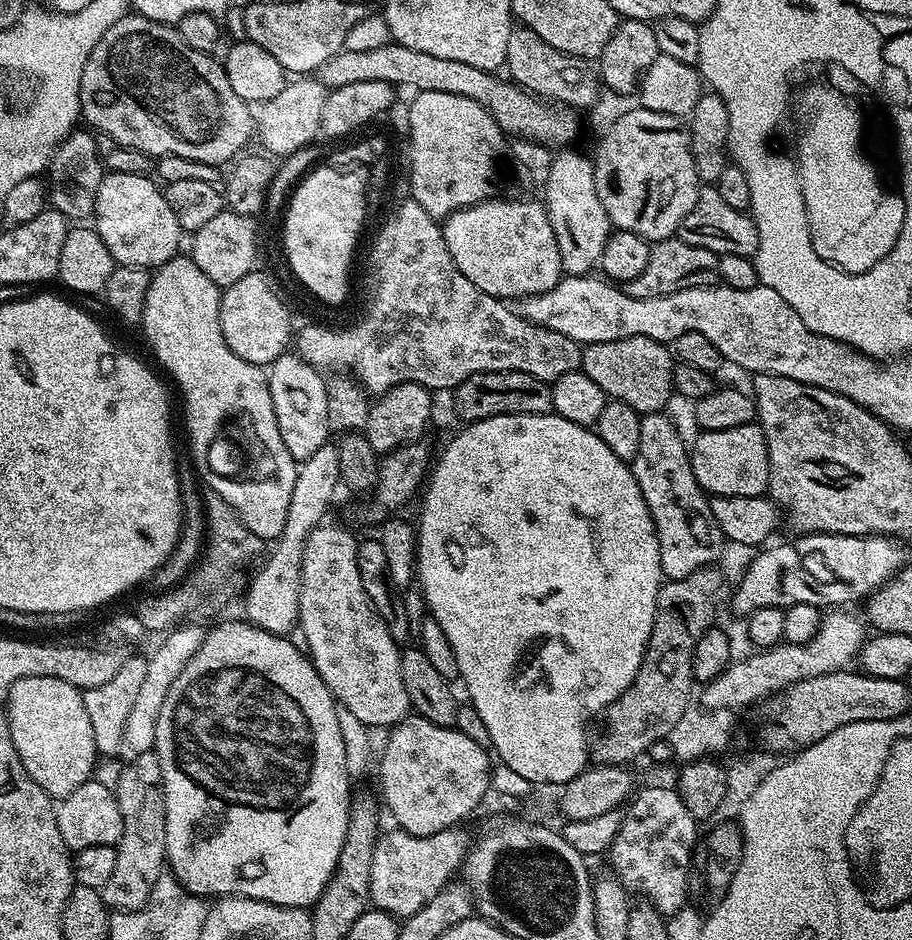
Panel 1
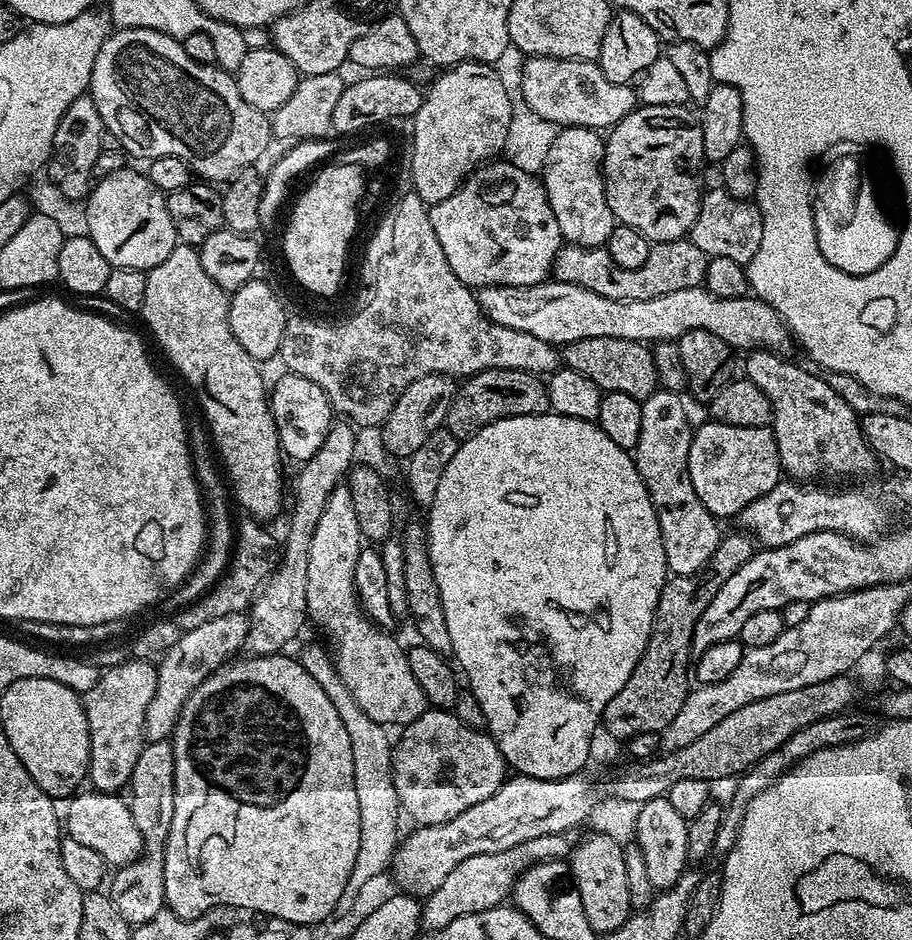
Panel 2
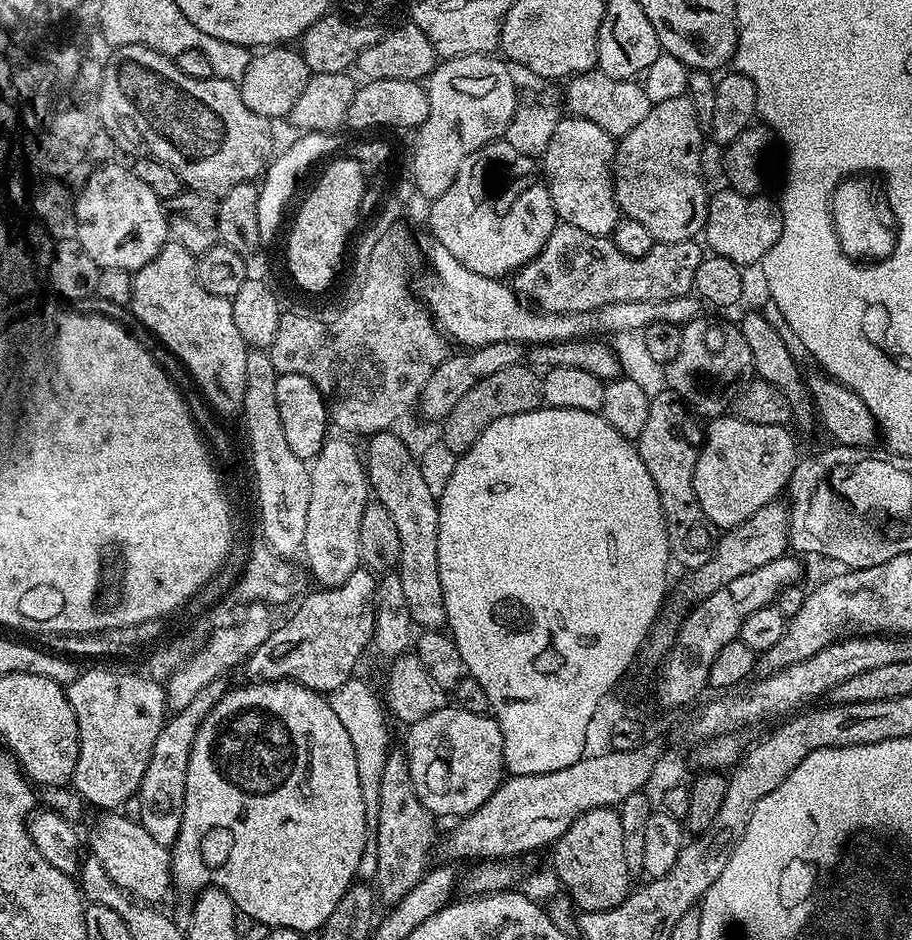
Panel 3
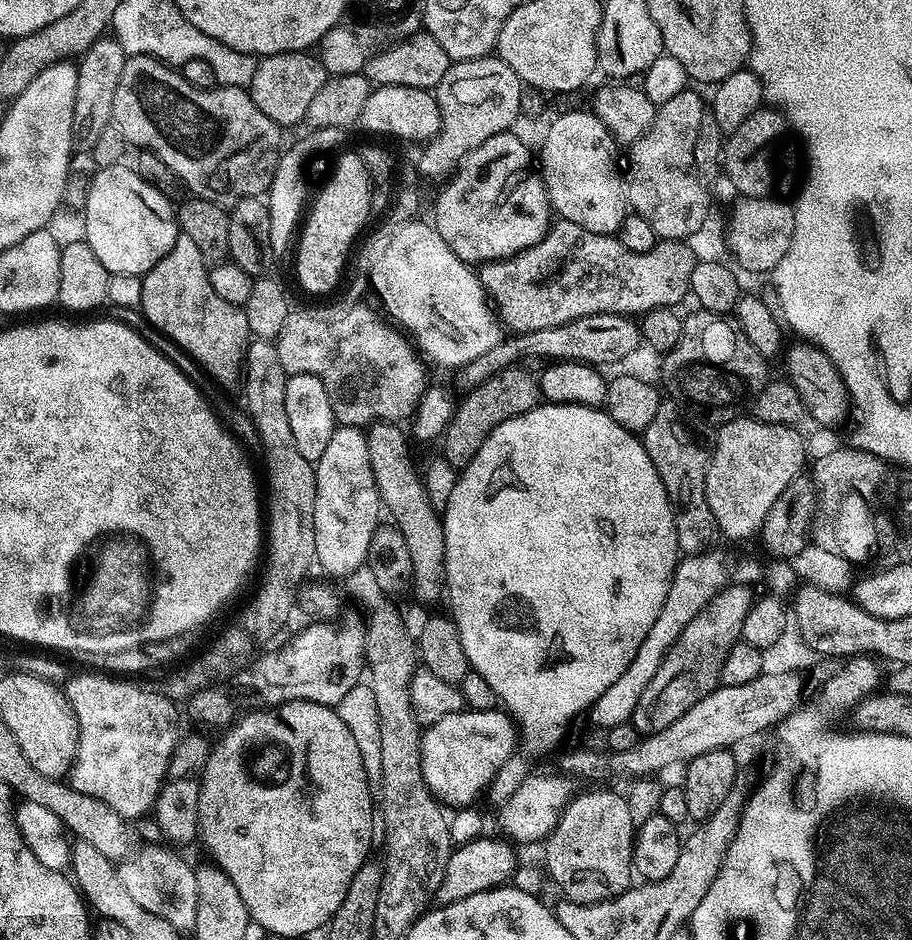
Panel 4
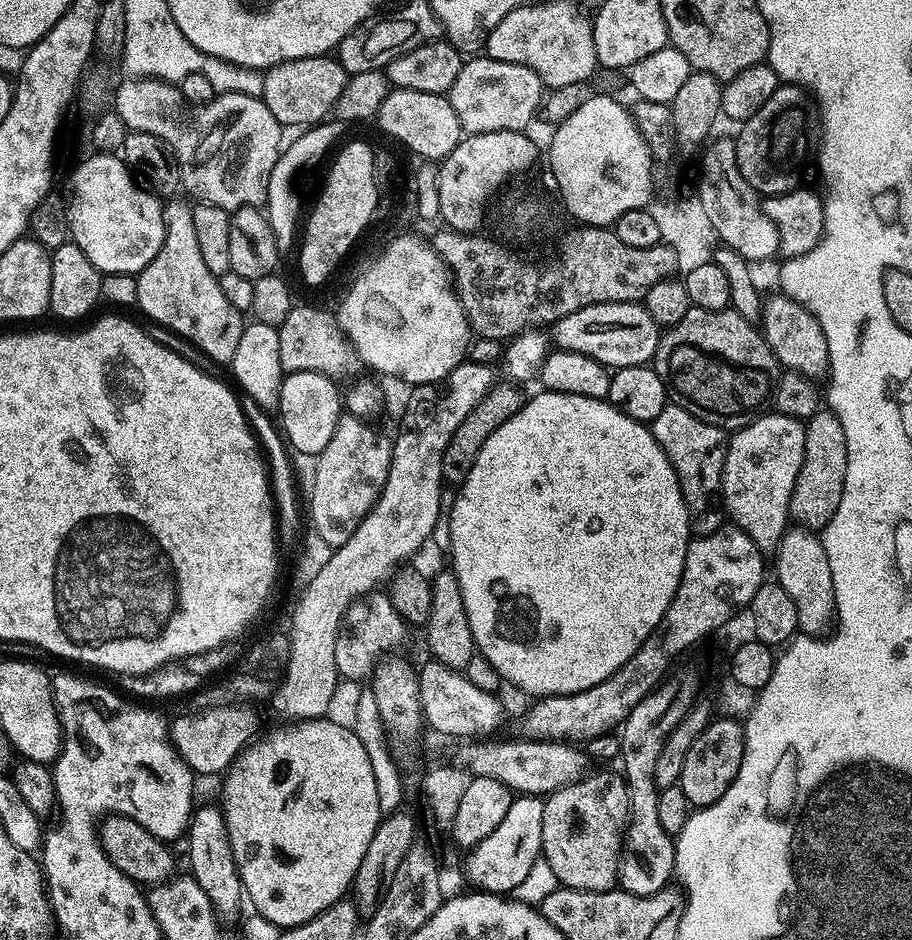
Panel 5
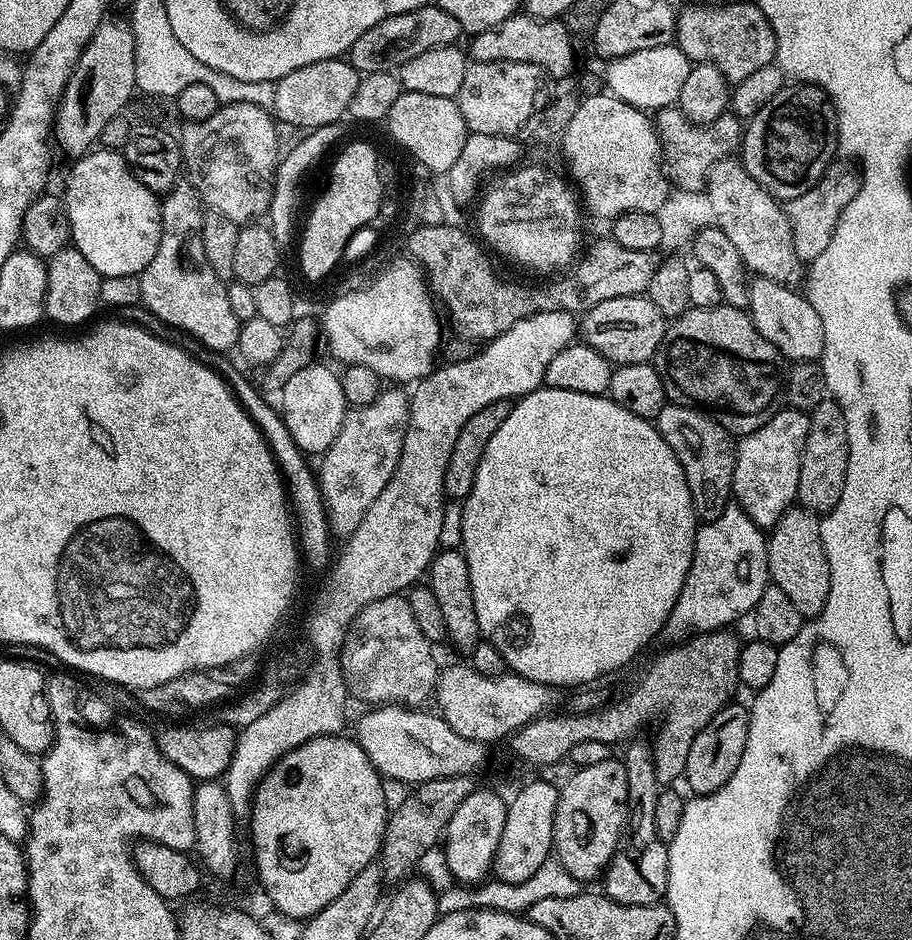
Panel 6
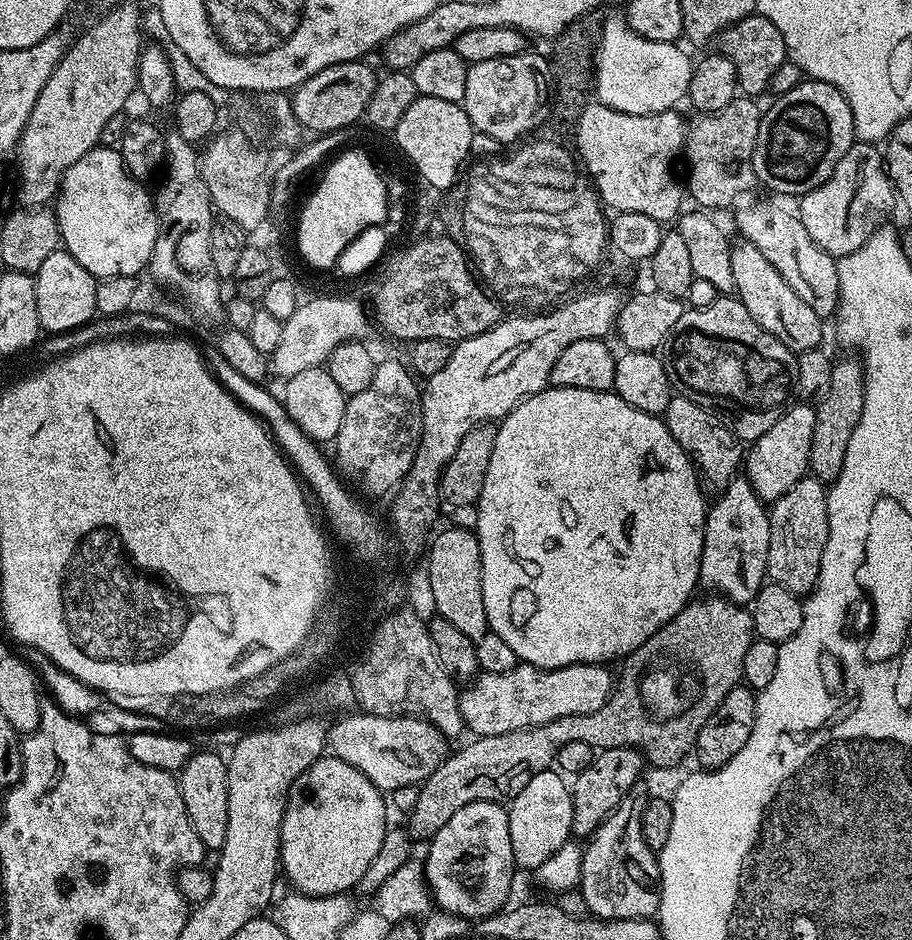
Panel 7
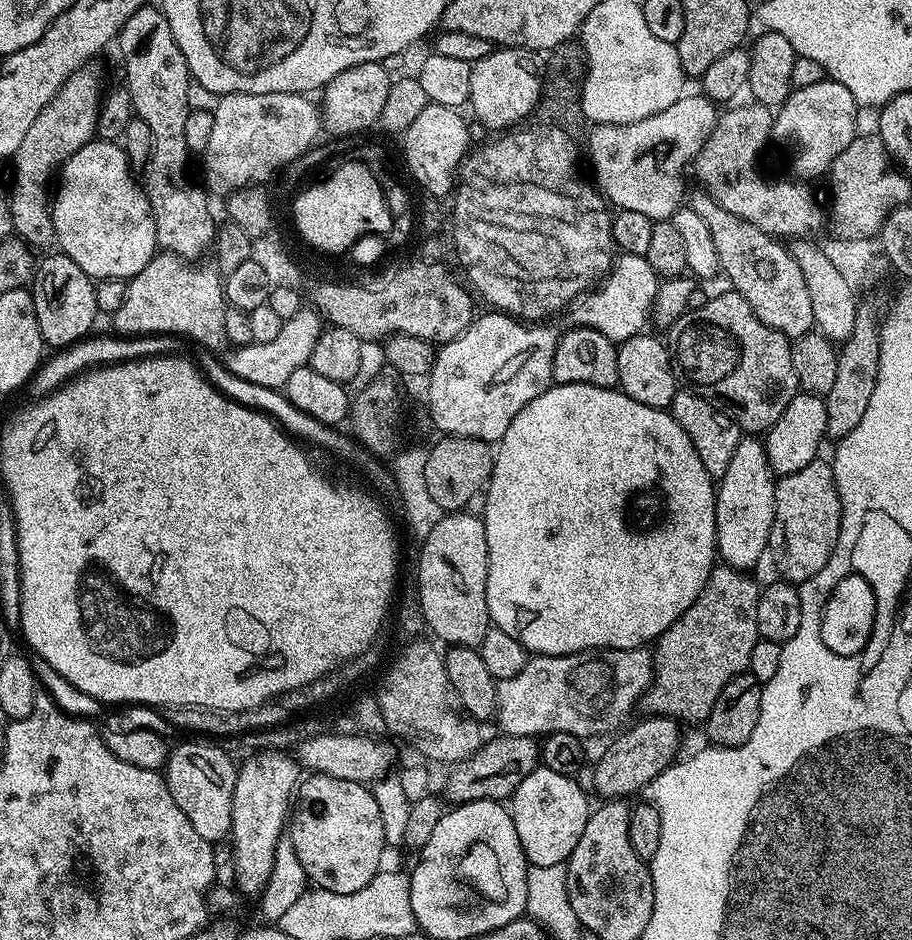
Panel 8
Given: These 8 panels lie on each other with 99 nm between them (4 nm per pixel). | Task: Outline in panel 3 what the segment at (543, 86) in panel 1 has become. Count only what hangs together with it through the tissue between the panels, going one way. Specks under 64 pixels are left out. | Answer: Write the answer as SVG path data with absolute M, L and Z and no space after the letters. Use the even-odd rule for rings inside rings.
M599 70L571 77L566 87L562 92L563 107L571 115L594 122L594 126L602 126L602 130L606 130L606 134L610 134L613 138L630 134L630 130L634 130L634 126L638 126L638 122L646 118L646 114L653 106L650 98L646 98L643 83L635 79L615 80Z

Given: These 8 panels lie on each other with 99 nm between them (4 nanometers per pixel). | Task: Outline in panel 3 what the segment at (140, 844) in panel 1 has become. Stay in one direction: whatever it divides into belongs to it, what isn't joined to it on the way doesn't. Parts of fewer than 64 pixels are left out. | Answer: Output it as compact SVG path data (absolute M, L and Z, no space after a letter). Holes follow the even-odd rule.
M186 706L182 711L169 715L164 728L154 744L150 756L150 766L140 783L138 801L140 800L140 825L154 838L154 842L171 846L176 843L182 826L184 803L186 802L186 766L188 751L192 748L198 734L196 720L192 720L192 708Z

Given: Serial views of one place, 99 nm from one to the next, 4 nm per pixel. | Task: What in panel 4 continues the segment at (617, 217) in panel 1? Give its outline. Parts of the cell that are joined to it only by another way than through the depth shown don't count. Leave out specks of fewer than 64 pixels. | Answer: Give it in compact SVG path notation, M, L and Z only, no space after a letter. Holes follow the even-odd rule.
M686 87L674 94L670 102L659 105L650 130L630 145L628 168L626 164L628 202L631 211L654 226L661 240L684 240L710 216L710 188L700 181L696 173L698 161L694 158L694 144L706 113L706 100L695 90L695 87Z

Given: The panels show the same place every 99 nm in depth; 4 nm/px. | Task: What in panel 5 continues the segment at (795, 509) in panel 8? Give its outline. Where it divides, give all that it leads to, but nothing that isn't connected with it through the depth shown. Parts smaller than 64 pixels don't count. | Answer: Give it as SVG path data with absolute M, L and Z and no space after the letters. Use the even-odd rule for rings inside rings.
M796 526L784 533L780 544L774 549L776 556L775 579L794 598L794 610L798 610L798 629L803 635L819 637L834 624L836 595L830 578L830 562L826 550L820 544L817 533Z

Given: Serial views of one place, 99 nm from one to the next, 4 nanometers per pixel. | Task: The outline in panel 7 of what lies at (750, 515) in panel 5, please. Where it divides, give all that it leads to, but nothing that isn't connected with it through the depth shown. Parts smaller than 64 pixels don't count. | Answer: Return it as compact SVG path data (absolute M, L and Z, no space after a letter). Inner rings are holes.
M796 402L784 411L774 426L770 426L770 430L766 430L766 434L762 434L762 438L751 441L749 448L752 449L746 452L746 478L760 500L771 502L782 498L782 494L790 491L794 482L801 480L808 472L815 421L815 407L808 402Z

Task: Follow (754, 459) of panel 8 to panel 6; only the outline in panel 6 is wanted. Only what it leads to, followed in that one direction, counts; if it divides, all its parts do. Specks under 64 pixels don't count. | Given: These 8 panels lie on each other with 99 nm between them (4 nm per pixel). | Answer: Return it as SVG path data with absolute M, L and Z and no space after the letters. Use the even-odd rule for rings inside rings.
M729 503L726 510L718 518L701 523L696 529L696 545L690 562L690 570L686 574L686 582L682 586L682 594L678 594L678 602L674 602L674 610L670 610L664 629L659 639L664 642L679 642L697 632L719 632L732 626L735 620L749 615L756 607L758 598L762 598L762 590L768 587L768 542L765 529L759 528L752 519L740 509L740 505Z

